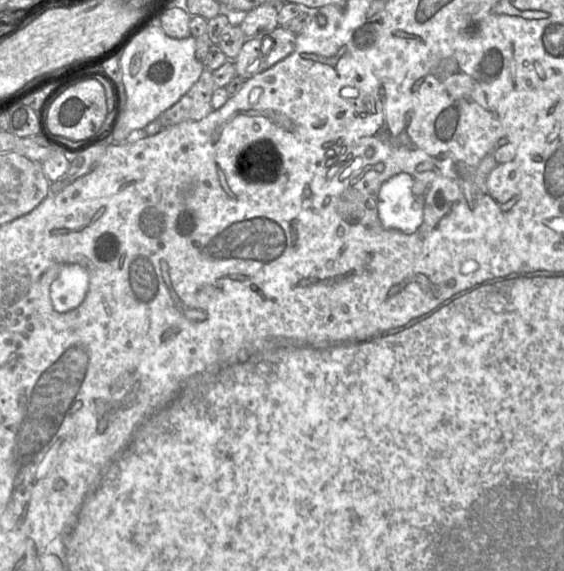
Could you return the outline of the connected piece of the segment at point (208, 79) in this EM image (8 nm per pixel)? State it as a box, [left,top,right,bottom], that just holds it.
[158,67,218,128]

